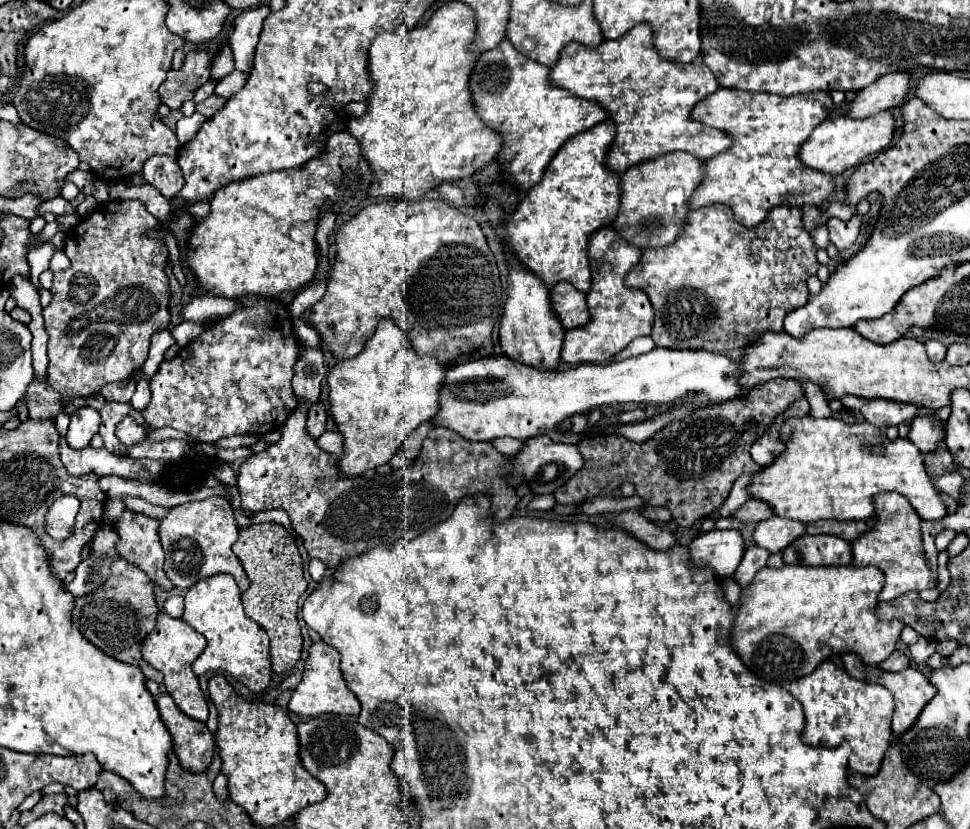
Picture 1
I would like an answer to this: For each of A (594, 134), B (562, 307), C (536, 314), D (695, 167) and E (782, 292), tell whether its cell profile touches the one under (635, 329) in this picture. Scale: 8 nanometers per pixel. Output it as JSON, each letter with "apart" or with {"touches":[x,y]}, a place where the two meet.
{"A":{"touches":[588,257]},"B":{"touches":[589,316]},"C":{"touches":[561,348]},"D":{"touches":[624,239]},"E":{"touches":[641,290]}}

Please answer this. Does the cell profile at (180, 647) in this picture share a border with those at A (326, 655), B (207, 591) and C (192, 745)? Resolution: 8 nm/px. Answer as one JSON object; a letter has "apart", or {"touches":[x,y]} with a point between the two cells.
{"A":"apart","B":{"touches":[202,649]},"C":{"touches":[182,709]}}

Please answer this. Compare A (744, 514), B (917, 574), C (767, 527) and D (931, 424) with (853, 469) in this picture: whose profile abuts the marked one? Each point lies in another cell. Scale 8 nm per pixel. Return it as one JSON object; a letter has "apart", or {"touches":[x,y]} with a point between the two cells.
{"A":{"touches":[764,502]},"B":{"touches":[902,496]},"C":{"touches":[789,518]},"D":{"touches":[915,446]}}

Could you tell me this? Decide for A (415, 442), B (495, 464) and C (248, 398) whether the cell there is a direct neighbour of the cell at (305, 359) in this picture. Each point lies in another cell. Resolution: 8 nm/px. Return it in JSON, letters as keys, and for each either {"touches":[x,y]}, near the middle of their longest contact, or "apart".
{"A":"apart","B":{"touches":[303,399]},"C":{"touches":[293,371]}}

